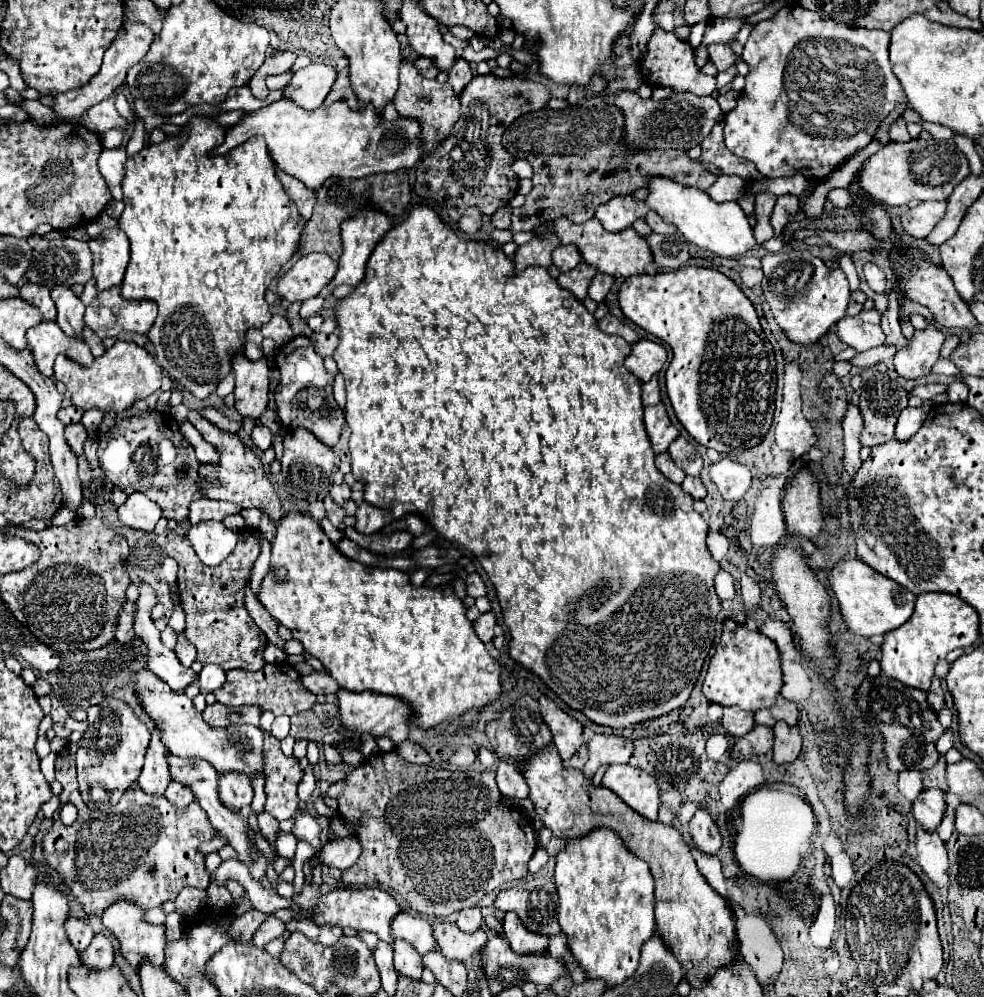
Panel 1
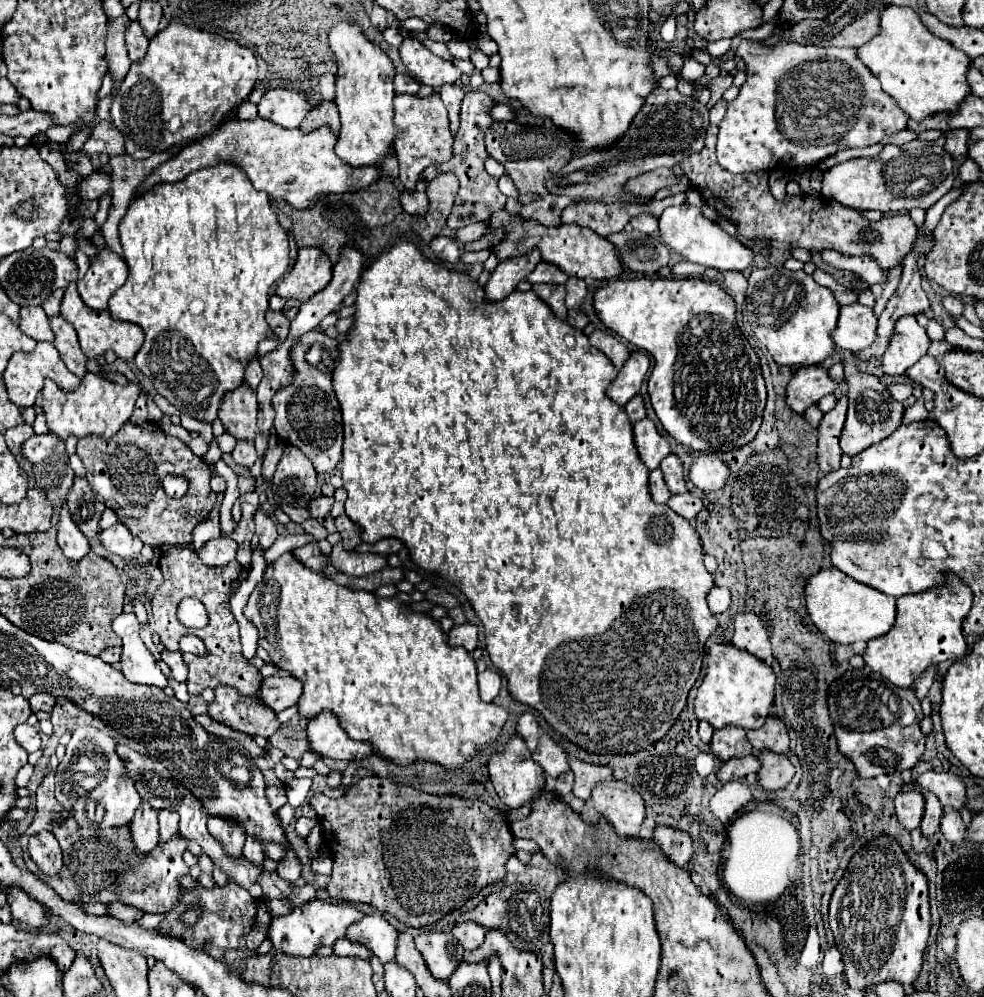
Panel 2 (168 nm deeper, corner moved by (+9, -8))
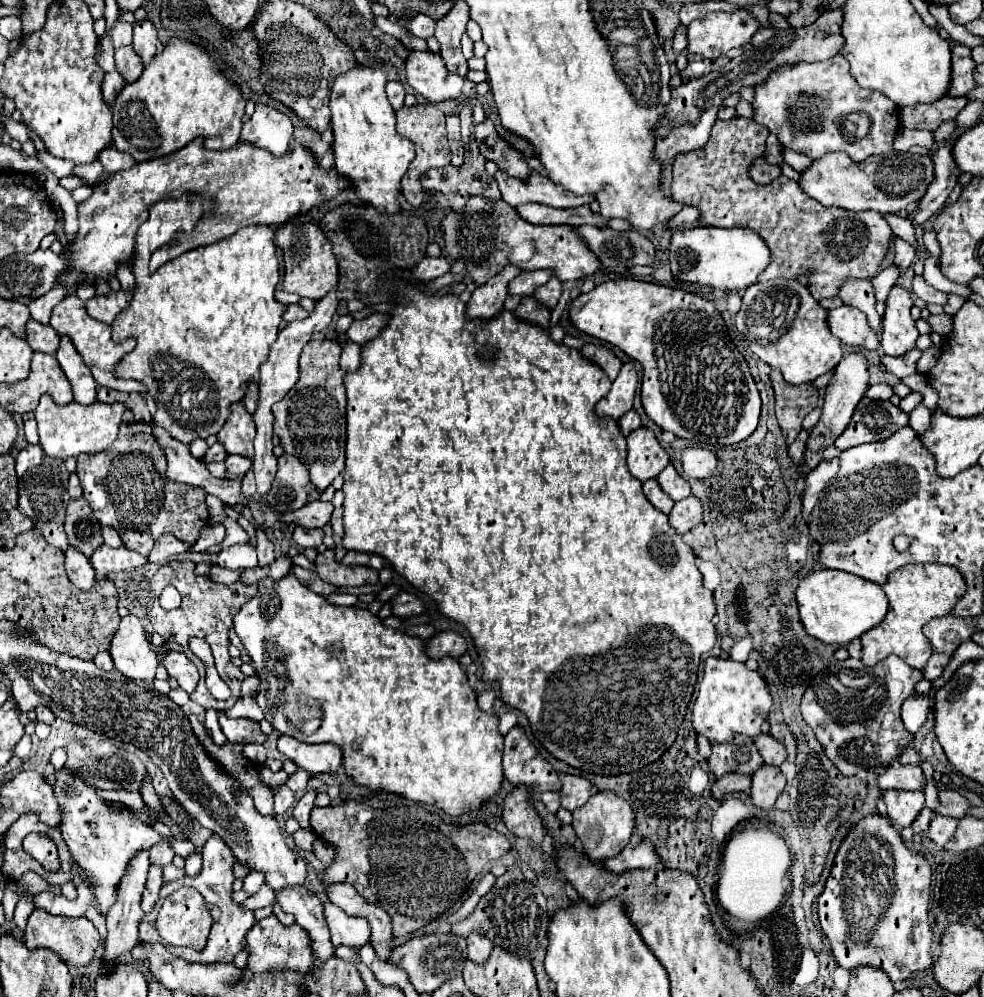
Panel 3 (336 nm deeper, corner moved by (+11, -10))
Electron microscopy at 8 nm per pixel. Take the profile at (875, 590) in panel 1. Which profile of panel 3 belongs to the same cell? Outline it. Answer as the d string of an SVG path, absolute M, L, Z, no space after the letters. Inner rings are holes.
M817 569L807 575L799 583L795 597L807 633L819 641L833 645L849 645L853 639L859 639L869 629L877 627L885 619L889 607L883 587L835 569Z

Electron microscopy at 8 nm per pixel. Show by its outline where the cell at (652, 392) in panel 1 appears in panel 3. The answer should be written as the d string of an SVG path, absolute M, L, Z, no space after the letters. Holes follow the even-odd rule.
M631 409L631 411L627 411L619 421L619 427L621 427L621 433L623 435L629 435L631 431L635 431L635 429L639 429L641 427L641 419L639 419L639 415L637 415L637 411L635 409Z

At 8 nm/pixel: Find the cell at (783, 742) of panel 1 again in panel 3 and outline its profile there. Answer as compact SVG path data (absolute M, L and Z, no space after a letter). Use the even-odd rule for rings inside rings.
M763 765L759 771L753 773L751 799L757 807L769 809L775 805L775 799L783 791L785 785L787 785L787 777L781 773L779 767Z

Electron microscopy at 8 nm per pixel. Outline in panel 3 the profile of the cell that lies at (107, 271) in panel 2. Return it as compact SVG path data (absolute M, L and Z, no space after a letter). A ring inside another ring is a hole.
M111 291L109 295L95 295L91 297L85 307L87 307L87 313L97 319L97 321L103 321L103 323L113 323L113 319L129 305L131 301L131 291Z

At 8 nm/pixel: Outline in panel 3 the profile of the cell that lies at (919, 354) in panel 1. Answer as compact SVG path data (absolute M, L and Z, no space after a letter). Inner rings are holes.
M893 287L887 297L887 313L883 319L881 331L881 349L885 355L901 357L907 351L915 349L915 341L919 339L919 331L915 321L911 319L911 295L903 287Z

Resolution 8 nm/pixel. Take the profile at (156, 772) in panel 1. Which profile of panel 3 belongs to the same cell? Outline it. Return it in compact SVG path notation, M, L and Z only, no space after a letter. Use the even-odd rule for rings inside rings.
M141 851L139 855L135 855L135 859L131 859L131 863L127 863L127 871L123 873L123 879L119 883L117 901L113 903L111 911L107 913L107 939L105 939L105 951L103 951L101 961L109 967L117 963L121 953L133 949L139 943L139 923L145 917L139 903L141 903L141 893L143 893L145 881L147 881L147 871L149 871L147 851Z

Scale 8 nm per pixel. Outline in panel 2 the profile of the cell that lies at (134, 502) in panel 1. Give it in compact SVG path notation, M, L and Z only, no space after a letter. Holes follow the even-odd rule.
M121 523L101 531L99 533L99 543L107 551L111 551L113 555L119 555L123 559L137 555L143 547L143 543L137 537L133 537L129 531L125 531L125 525L121 525Z

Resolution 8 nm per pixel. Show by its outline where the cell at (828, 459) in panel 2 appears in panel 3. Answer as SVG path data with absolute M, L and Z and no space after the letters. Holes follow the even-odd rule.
M845 353L843 359L839 361L839 365L835 367L835 377L833 381L827 385L827 393L825 393L825 401L823 401L823 415L819 419L819 423L811 429L809 439L807 439L807 449L805 449L805 461L809 467L817 467L823 461L823 449L827 445L833 445L835 439L847 429L853 409L859 403L859 399L865 395L869 387L869 373L867 373L867 361L861 353Z

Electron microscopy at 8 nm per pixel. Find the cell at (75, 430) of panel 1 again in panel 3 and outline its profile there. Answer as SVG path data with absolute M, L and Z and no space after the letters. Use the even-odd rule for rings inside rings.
M27 445L17 453L15 463L17 463L17 477L19 477L19 509L33 519L35 527L43 531L45 539L51 545L65 551L69 543L63 531L63 519L65 519L67 501L71 499L67 493L69 471L65 467L65 461L43 455L43 449L39 445Z

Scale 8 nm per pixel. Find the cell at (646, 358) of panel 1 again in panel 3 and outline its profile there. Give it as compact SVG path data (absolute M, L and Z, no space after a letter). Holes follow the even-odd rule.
M625 363L621 367L619 377L613 381L611 391L607 393L607 401L605 397L597 403L595 411L599 415L607 415L613 419L619 419L623 413L627 413L633 407L633 399L635 399L635 389L637 389L637 369L633 363Z

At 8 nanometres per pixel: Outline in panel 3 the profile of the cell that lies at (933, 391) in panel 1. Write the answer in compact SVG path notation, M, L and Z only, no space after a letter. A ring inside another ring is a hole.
M887 383L871 385L867 389L867 397L871 397L871 399L891 399L893 397L893 387L887 385Z

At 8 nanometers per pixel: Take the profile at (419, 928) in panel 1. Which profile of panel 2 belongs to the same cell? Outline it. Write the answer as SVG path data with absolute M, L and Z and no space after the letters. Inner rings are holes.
M373 913L373 915L363 915L359 921L351 923L345 937L349 941L357 941L373 949L373 953L385 965L395 957L397 933L399 933L397 927L393 927L381 913Z

